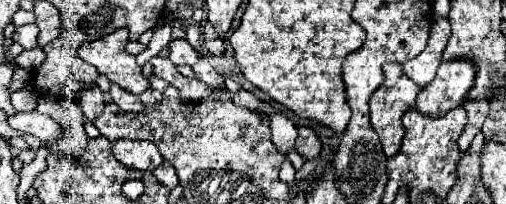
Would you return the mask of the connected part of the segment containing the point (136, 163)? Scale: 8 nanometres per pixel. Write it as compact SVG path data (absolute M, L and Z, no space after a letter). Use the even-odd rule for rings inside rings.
M121 140L113 144L113 156L127 168L135 170L155 170L163 164L163 156L145 140Z

